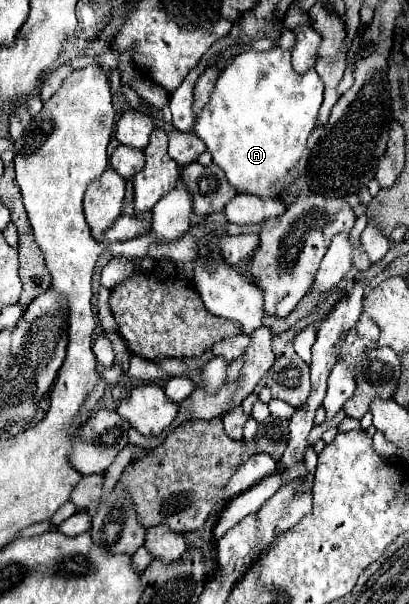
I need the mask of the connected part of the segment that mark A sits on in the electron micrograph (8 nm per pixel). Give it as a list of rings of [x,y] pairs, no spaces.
[[[273,47],[267,51],[249,49],[237,55],[219,75],[209,103],[201,111],[201,117],[195,123],[195,133],[205,141],[207,151],[213,155],[213,163],[219,165],[229,183],[241,193],[253,193],[261,197],[273,195],[273,185],[285,179],[289,171],[299,163],[307,153],[307,139],[315,129],[317,111],[321,107],[324,84],[321,77],[309,69],[297,73],[291,67],[291,57],[287,49]]]

